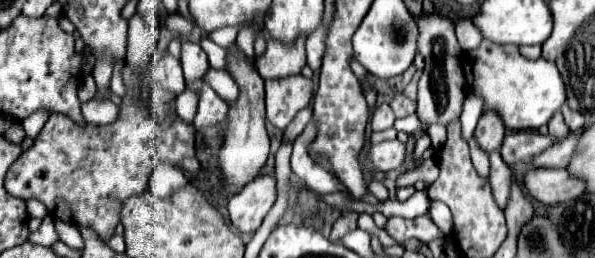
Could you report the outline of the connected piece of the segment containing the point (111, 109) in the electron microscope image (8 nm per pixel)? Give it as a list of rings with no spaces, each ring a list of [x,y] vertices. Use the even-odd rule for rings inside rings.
[[[91,98],[81,104],[81,112],[83,112],[83,118],[93,124],[109,124],[117,118],[117,106],[111,104],[109,100]]]

